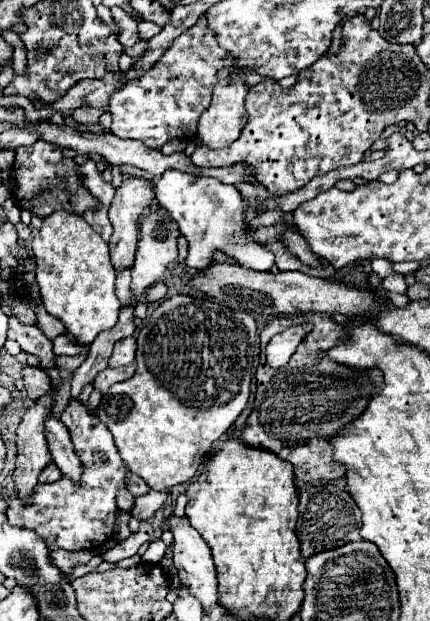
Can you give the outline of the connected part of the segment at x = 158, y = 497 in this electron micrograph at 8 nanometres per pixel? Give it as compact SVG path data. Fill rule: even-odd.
M149 490L147 494L135 498L135 504L131 508L131 516L135 516L137 520L147 520L165 504L165 500L167 500L165 492Z

